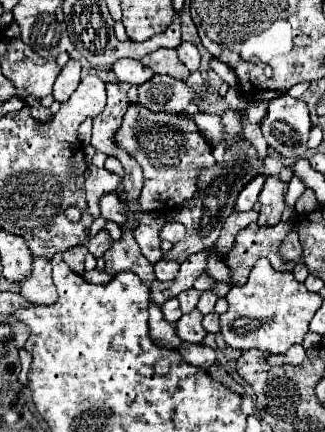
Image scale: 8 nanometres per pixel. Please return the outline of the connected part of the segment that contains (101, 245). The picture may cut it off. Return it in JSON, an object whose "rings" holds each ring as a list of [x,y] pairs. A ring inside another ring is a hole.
{"rings":[[[102,229],[96,237],[92,237],[92,239],[88,241],[88,251],[98,259],[98,257],[102,257],[102,255],[108,251],[110,243],[112,243],[112,239],[110,239],[108,231],[106,231],[106,229]]]}

